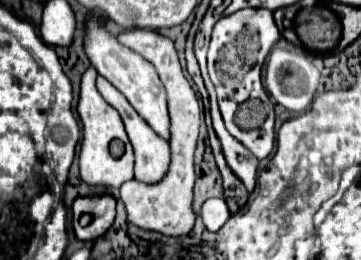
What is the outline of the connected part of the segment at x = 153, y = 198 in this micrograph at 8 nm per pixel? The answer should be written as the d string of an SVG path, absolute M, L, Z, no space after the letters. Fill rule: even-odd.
M135 28L135 30L125 30L117 36L119 42L123 42L127 48L135 50L141 54L145 60L149 60L155 68L157 74L167 90L167 108L169 108L169 126L171 126L171 166L167 174L155 182L139 182L139 180L127 180L121 186L121 200L125 202L127 218L131 224L143 228L143 230L153 230L165 236L183 236L189 234L193 224L195 224L195 212L191 208L193 202L193 184L195 184L195 172L193 172L193 152L197 144L197 134L199 134L199 122L201 122L201 110L199 110L199 100L195 96L195 90L191 88L189 80L183 76L183 68L179 64L177 50L173 46L173 40L155 32L155 30L145 30L145 28Z

